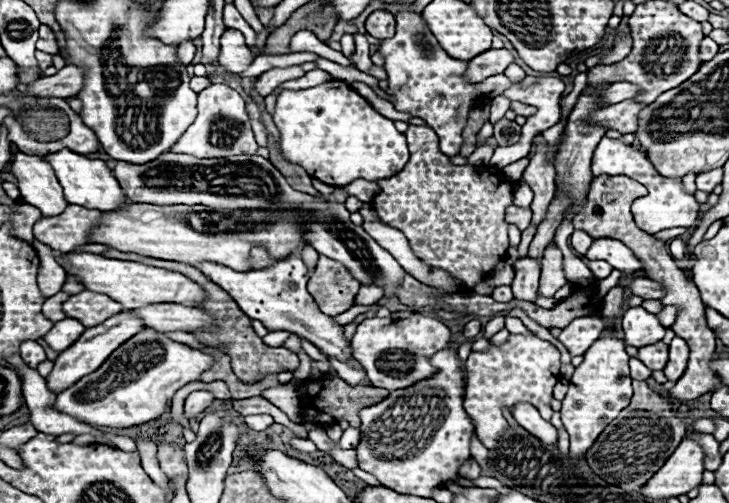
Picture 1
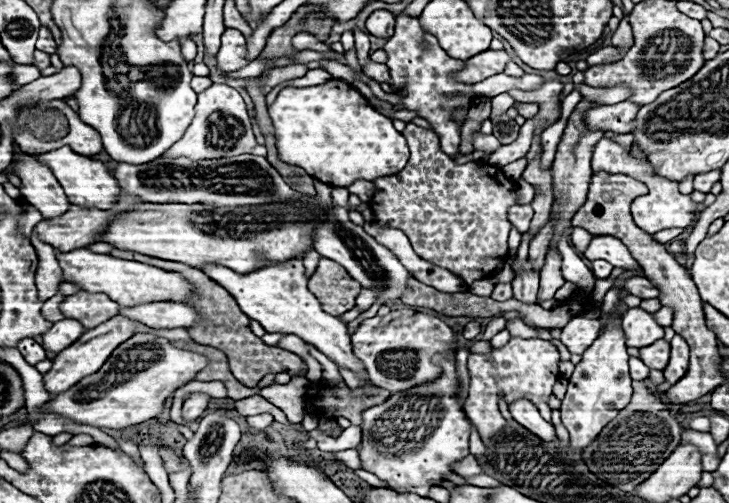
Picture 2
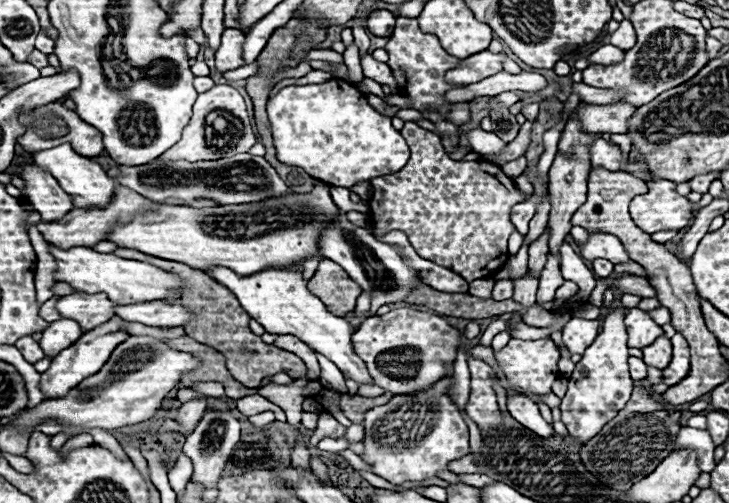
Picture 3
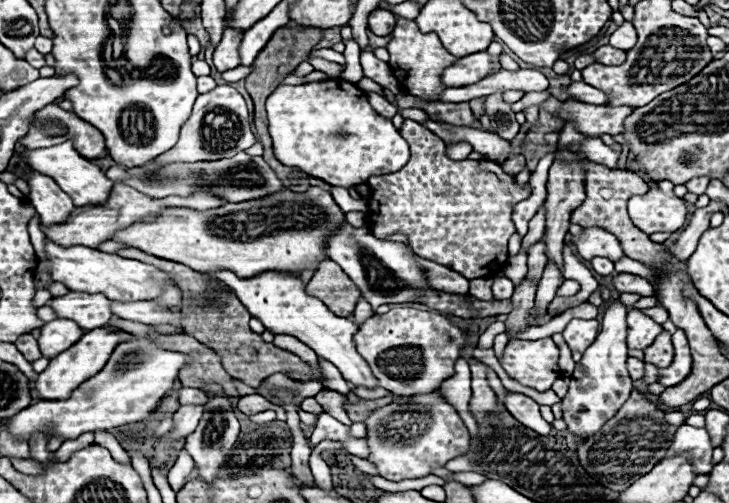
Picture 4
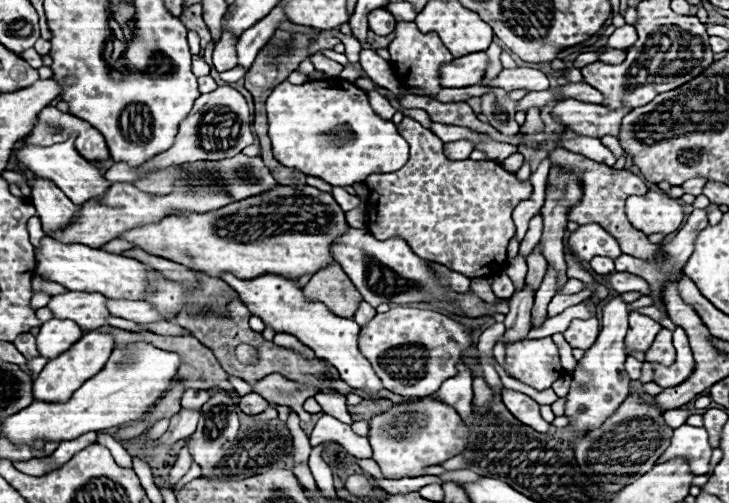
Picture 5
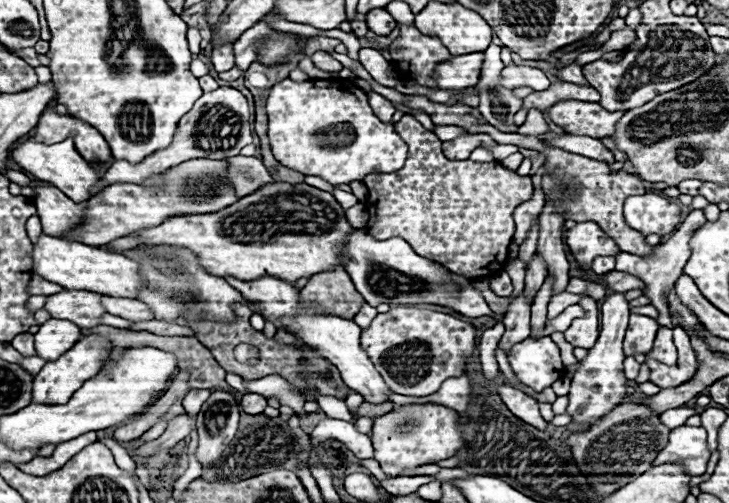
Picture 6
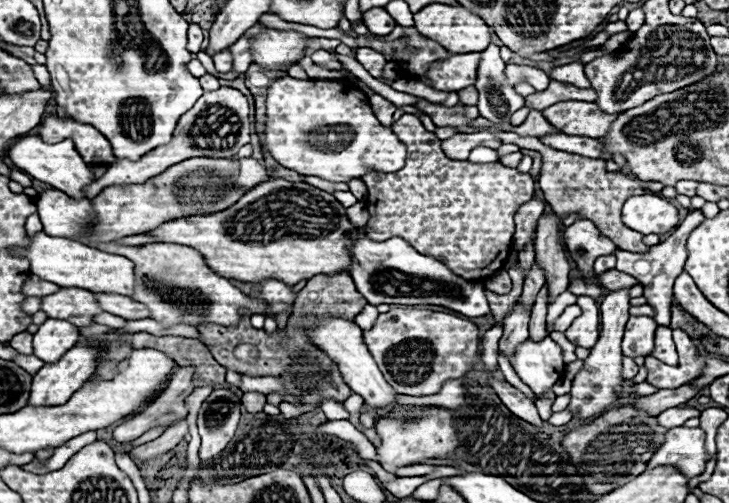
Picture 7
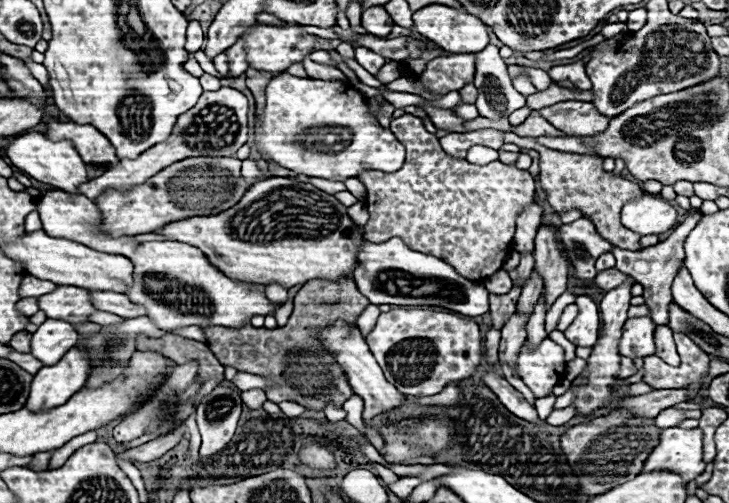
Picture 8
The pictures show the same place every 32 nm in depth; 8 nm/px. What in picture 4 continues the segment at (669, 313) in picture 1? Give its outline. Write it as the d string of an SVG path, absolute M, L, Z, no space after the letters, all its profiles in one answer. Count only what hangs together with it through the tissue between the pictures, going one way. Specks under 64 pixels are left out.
M661 305L655 306L653 308L643 309L641 311L644 312L644 314L650 316L656 323L660 325L669 319L667 310Z

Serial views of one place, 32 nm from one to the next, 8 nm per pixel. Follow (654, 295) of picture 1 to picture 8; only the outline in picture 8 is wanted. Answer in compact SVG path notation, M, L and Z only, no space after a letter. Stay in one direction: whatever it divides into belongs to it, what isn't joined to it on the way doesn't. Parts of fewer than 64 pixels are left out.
M616 268L598 272L596 278L594 278L594 284L596 284L600 290L604 290L604 292L606 292L606 290L614 290L614 286L620 286L622 282L634 284L634 278L630 278L630 276L624 274L624 272L618 272Z

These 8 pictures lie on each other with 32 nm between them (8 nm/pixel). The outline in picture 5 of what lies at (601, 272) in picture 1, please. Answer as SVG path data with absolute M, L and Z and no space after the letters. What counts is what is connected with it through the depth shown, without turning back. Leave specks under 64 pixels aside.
M596 256L596 258L592 258L590 268L592 268L596 274L606 276L606 274L612 274L612 272L614 272L614 260L612 260L612 258L602 258L602 256Z

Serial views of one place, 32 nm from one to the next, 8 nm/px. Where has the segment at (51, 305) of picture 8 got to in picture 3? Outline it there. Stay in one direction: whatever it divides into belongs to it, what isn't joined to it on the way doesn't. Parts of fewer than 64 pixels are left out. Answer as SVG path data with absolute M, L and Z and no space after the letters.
M74 292L70 296L62 296L56 304L62 318L76 320L84 330L92 330L102 322L114 316L114 302L108 300L106 294L86 294Z

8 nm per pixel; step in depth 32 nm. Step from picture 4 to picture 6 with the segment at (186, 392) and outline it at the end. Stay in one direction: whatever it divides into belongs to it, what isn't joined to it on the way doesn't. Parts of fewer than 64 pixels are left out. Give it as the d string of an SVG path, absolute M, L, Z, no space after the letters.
M191 389L182 401L182 405L190 416L200 413L204 402L209 398L212 390Z

